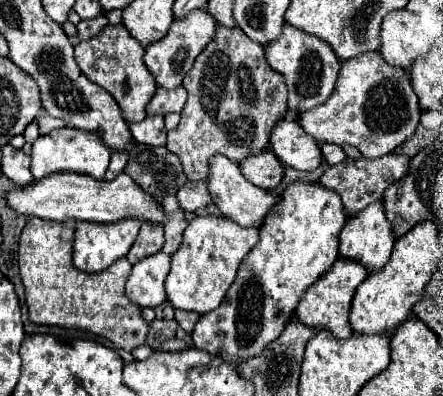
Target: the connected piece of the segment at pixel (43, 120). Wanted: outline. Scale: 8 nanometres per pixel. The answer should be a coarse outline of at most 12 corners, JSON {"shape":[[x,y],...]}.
{"shape":[[44,109],[38,113],[40,133],[66,127],[62,119],[50,117]]}

